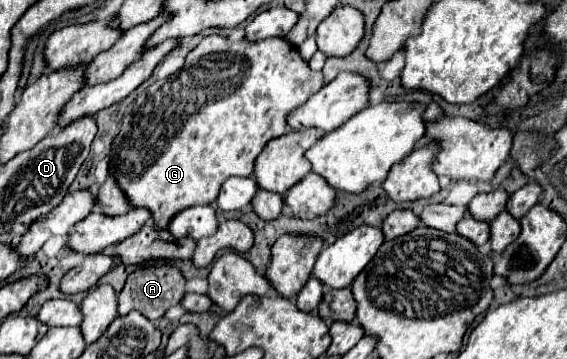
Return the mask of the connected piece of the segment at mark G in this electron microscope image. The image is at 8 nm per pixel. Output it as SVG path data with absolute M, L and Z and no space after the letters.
M217 34L207 36L207 38L203 38L199 42L199 46L195 50L191 50L187 54L185 64L183 64L183 68L179 72L175 72L169 78L153 82L149 88L145 88L135 98L135 104L133 104L131 112L123 116L121 130L119 130L117 140L115 140L115 152L111 152L109 172L115 178L115 182L119 184L119 188L123 190L129 206L131 208L147 208L151 212L151 224L153 224L153 228L167 230L167 226L173 220L173 216L179 214L181 210L197 206L197 204L213 204L215 198L217 198L217 194L219 194L219 190L221 190L221 184L225 182L225 178L229 178L229 176L249 178L253 174L253 162L261 154L261 150L265 148L265 144L269 140L279 138L281 134L289 132L287 114L293 108L305 104L313 94L317 94L321 90L321 86L323 86L323 74L321 72L313 72L309 68L309 64L299 56L297 48L291 46L289 42L285 42L285 38L267 38L267 40L261 40L261 42L245 42L245 38L243 38L239 42L229 42L227 38L217 36Z

